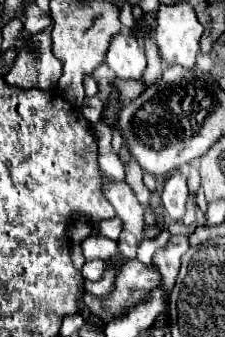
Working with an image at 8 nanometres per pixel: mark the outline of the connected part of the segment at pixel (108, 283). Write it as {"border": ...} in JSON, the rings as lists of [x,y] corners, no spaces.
{"border":[[[109,266],[105,270],[105,274],[101,276],[101,280],[97,280],[97,282],[85,280],[85,290],[89,294],[95,294],[97,298],[103,298],[103,296],[107,296],[107,294],[111,294],[115,290],[115,276],[117,276],[117,270],[113,266]]]}

